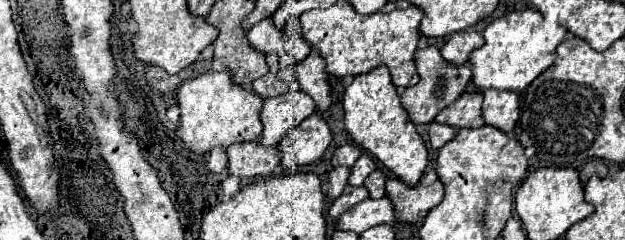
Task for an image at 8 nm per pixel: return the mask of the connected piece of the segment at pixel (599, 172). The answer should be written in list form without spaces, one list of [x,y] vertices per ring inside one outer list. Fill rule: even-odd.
[[[588,160],[584,164],[584,168],[580,170],[580,182],[582,184],[586,184],[592,176],[600,176],[600,178],[608,176],[608,168],[606,168],[606,164],[602,160]]]

